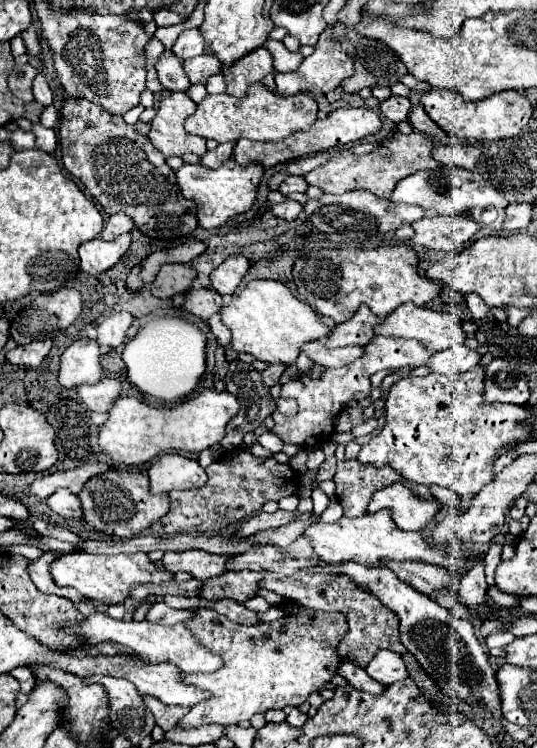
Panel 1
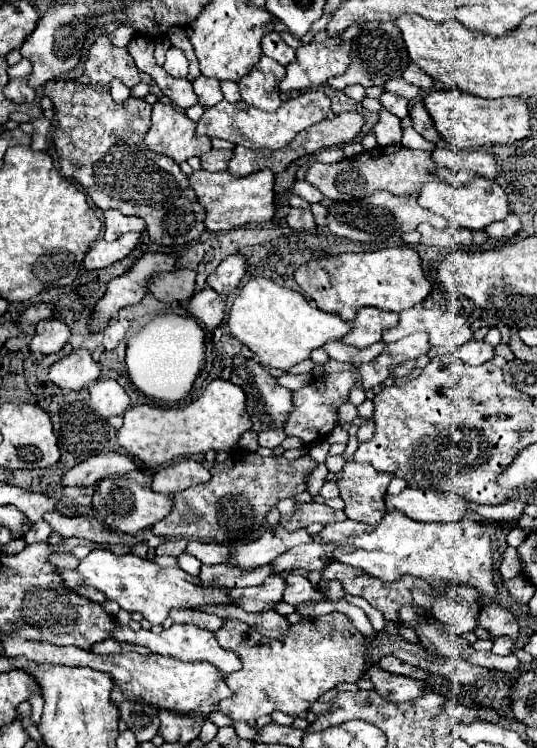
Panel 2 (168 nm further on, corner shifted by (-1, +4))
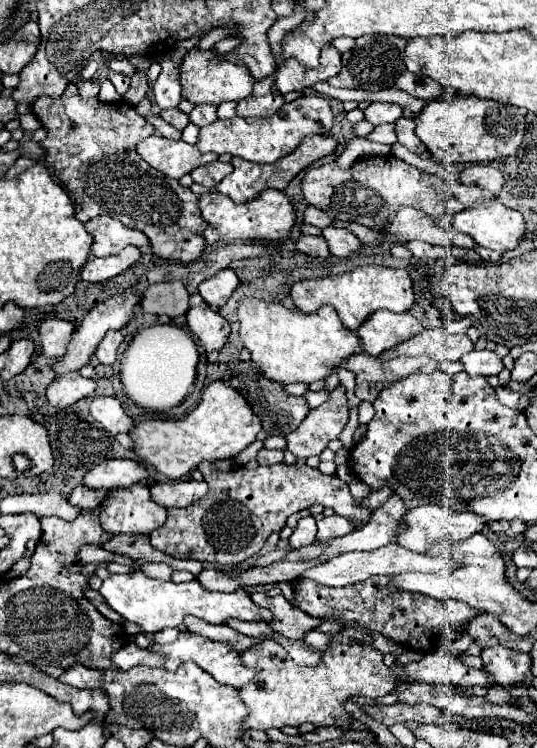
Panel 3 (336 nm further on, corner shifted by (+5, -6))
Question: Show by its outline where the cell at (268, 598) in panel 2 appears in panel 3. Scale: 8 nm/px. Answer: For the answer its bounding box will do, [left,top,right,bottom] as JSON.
[253,592,321,640]

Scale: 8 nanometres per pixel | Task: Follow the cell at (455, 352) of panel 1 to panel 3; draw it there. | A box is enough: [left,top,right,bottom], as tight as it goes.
[461,350,503,376]

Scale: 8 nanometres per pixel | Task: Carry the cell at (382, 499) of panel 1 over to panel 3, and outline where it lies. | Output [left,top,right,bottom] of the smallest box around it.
[399,504,485,554]

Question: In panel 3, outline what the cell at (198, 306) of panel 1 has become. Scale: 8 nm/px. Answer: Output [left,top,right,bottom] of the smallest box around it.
[187,302,229,352]

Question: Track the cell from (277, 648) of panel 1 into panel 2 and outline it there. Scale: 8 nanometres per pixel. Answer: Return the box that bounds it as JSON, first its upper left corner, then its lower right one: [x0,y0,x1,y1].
[213,612,369,722]

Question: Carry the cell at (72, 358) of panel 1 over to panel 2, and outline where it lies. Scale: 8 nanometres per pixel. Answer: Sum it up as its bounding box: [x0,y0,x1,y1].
[49,348,99,390]

